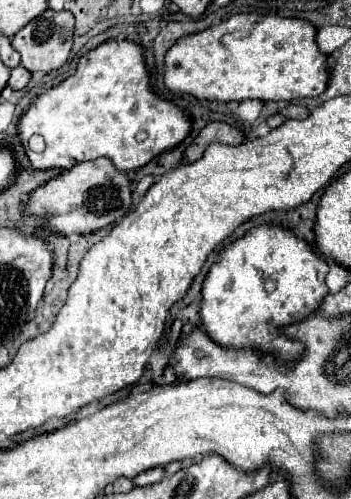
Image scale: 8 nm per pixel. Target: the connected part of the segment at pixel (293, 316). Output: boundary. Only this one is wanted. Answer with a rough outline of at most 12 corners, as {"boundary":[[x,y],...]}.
{"boundary":[[279,225],[221,251],[201,327],[225,347],[303,357],[327,261]]}

